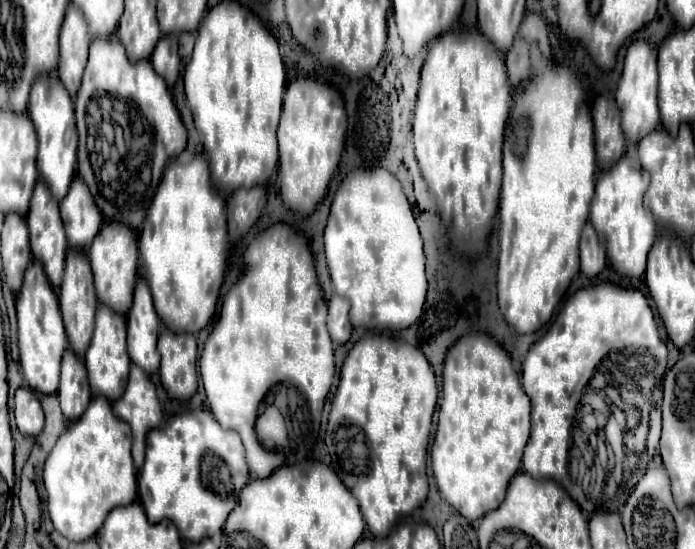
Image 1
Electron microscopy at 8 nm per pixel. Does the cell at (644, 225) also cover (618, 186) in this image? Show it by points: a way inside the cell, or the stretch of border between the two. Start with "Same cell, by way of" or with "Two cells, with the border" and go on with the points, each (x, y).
Same cell, by way of (636, 218), (628, 197)

